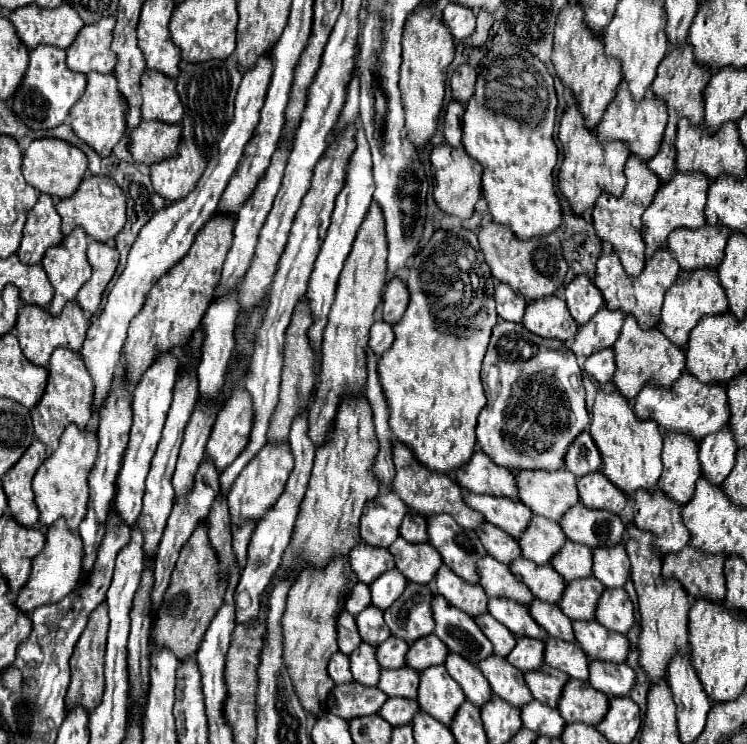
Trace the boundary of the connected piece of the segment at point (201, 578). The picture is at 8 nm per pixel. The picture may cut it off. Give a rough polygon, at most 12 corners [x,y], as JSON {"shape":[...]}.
{"shape":[[199,521],[181,547],[155,643],[195,655],[227,581]]}

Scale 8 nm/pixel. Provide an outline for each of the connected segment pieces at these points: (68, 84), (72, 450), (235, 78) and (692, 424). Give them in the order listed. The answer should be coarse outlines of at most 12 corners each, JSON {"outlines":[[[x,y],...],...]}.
{"outlines":[[[51,45],[29,53],[9,107],[31,129],[59,127],[87,87]],[[67,425],[33,479],[39,523],[77,531],[89,503],[95,429]],[[221,59],[177,75],[183,135],[151,165],[153,189],[183,199],[233,119],[241,69]],[[689,371],[671,387],[647,383],[641,419],[697,441],[727,425],[721,383]]]}

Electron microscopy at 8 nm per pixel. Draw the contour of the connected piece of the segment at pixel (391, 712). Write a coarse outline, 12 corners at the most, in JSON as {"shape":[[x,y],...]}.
{"shape":[[387,699],[379,715],[393,727],[407,725],[419,711],[413,699]]}

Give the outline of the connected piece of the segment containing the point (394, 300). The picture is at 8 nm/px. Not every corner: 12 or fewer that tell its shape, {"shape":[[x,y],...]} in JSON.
{"shape":[[391,279],[383,291],[383,319],[397,323],[409,303],[407,285]]}

